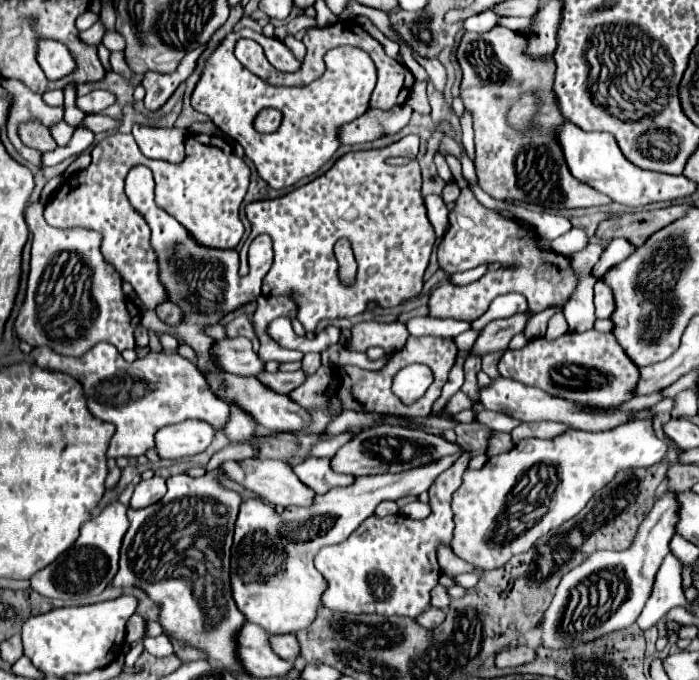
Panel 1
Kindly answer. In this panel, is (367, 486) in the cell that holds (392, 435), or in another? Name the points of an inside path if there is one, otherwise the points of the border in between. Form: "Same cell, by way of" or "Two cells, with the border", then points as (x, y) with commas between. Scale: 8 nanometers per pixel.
Two cells, with the border (355, 478), (359, 476), (401, 473), (402, 471), (412, 470), (414, 467), (437, 463), (437, 460), (461, 452)

